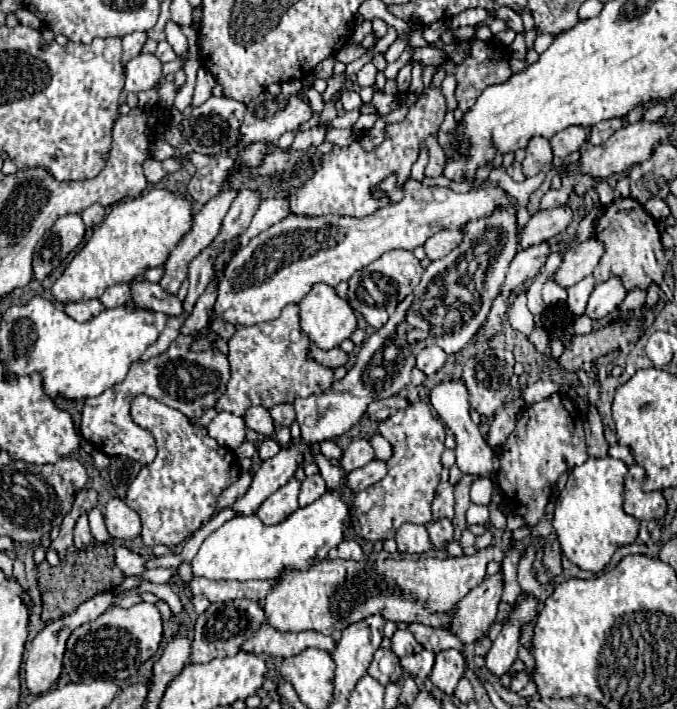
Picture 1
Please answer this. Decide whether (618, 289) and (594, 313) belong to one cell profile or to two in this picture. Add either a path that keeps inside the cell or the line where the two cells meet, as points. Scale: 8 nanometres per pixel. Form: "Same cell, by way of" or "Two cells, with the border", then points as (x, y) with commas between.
Same cell, by way of (595, 314)

